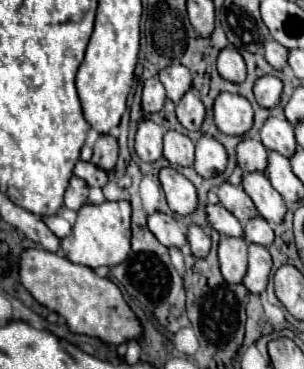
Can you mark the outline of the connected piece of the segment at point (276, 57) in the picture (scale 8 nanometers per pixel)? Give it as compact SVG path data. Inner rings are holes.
M266 41L264 43L264 57L274 69L286 67L286 55L288 55L288 49L282 47L278 41Z

